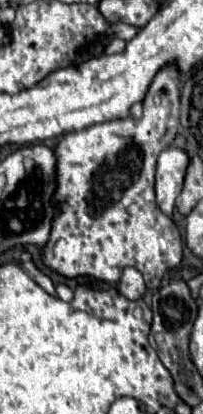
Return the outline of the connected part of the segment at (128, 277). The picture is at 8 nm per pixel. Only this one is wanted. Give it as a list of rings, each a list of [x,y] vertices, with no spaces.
[[[127,267],[119,279],[119,285],[117,285],[119,293],[123,297],[127,297],[129,301],[137,301],[145,295],[145,283],[143,283],[143,277],[141,273],[135,269],[135,267]]]

